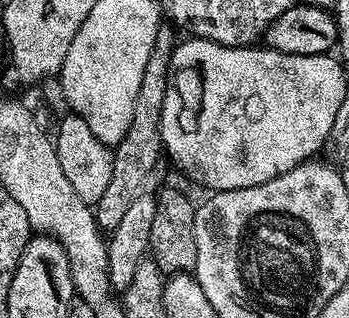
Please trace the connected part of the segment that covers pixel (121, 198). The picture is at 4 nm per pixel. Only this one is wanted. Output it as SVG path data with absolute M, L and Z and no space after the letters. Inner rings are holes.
M162 25L155 37L155 49L151 49L151 58L147 60L147 69L143 69L143 81L139 84L139 97L135 97L135 113L131 117L131 129L127 129L127 137L123 137L123 141L119 141L116 145L113 152L111 181L103 197L99 197L99 201L95 204L97 226L102 232L113 231L115 225L119 225L119 220L135 202L135 197L139 197L139 193L146 190L148 183L145 182L148 181L157 158L162 158L161 114L163 101L167 97L169 62L178 42L178 32L172 26Z

